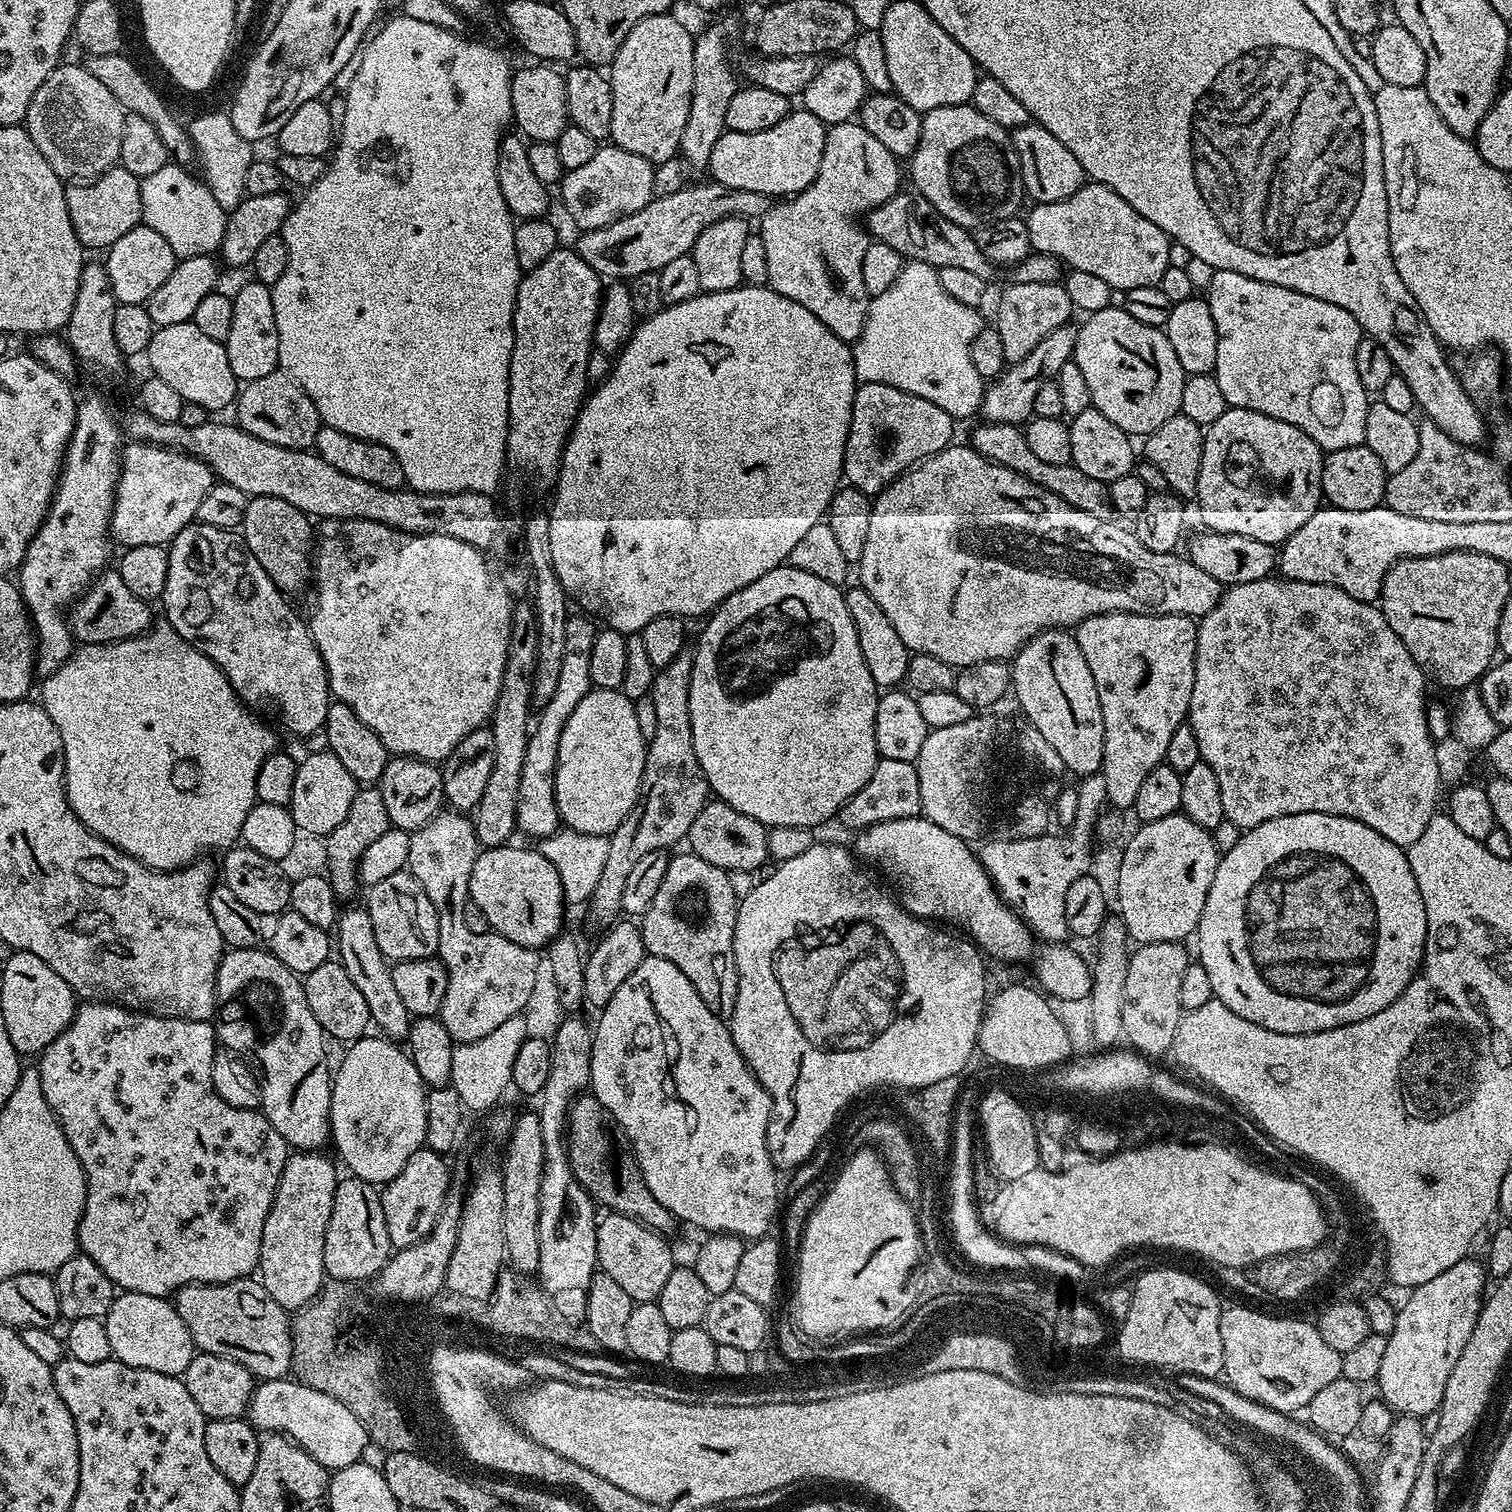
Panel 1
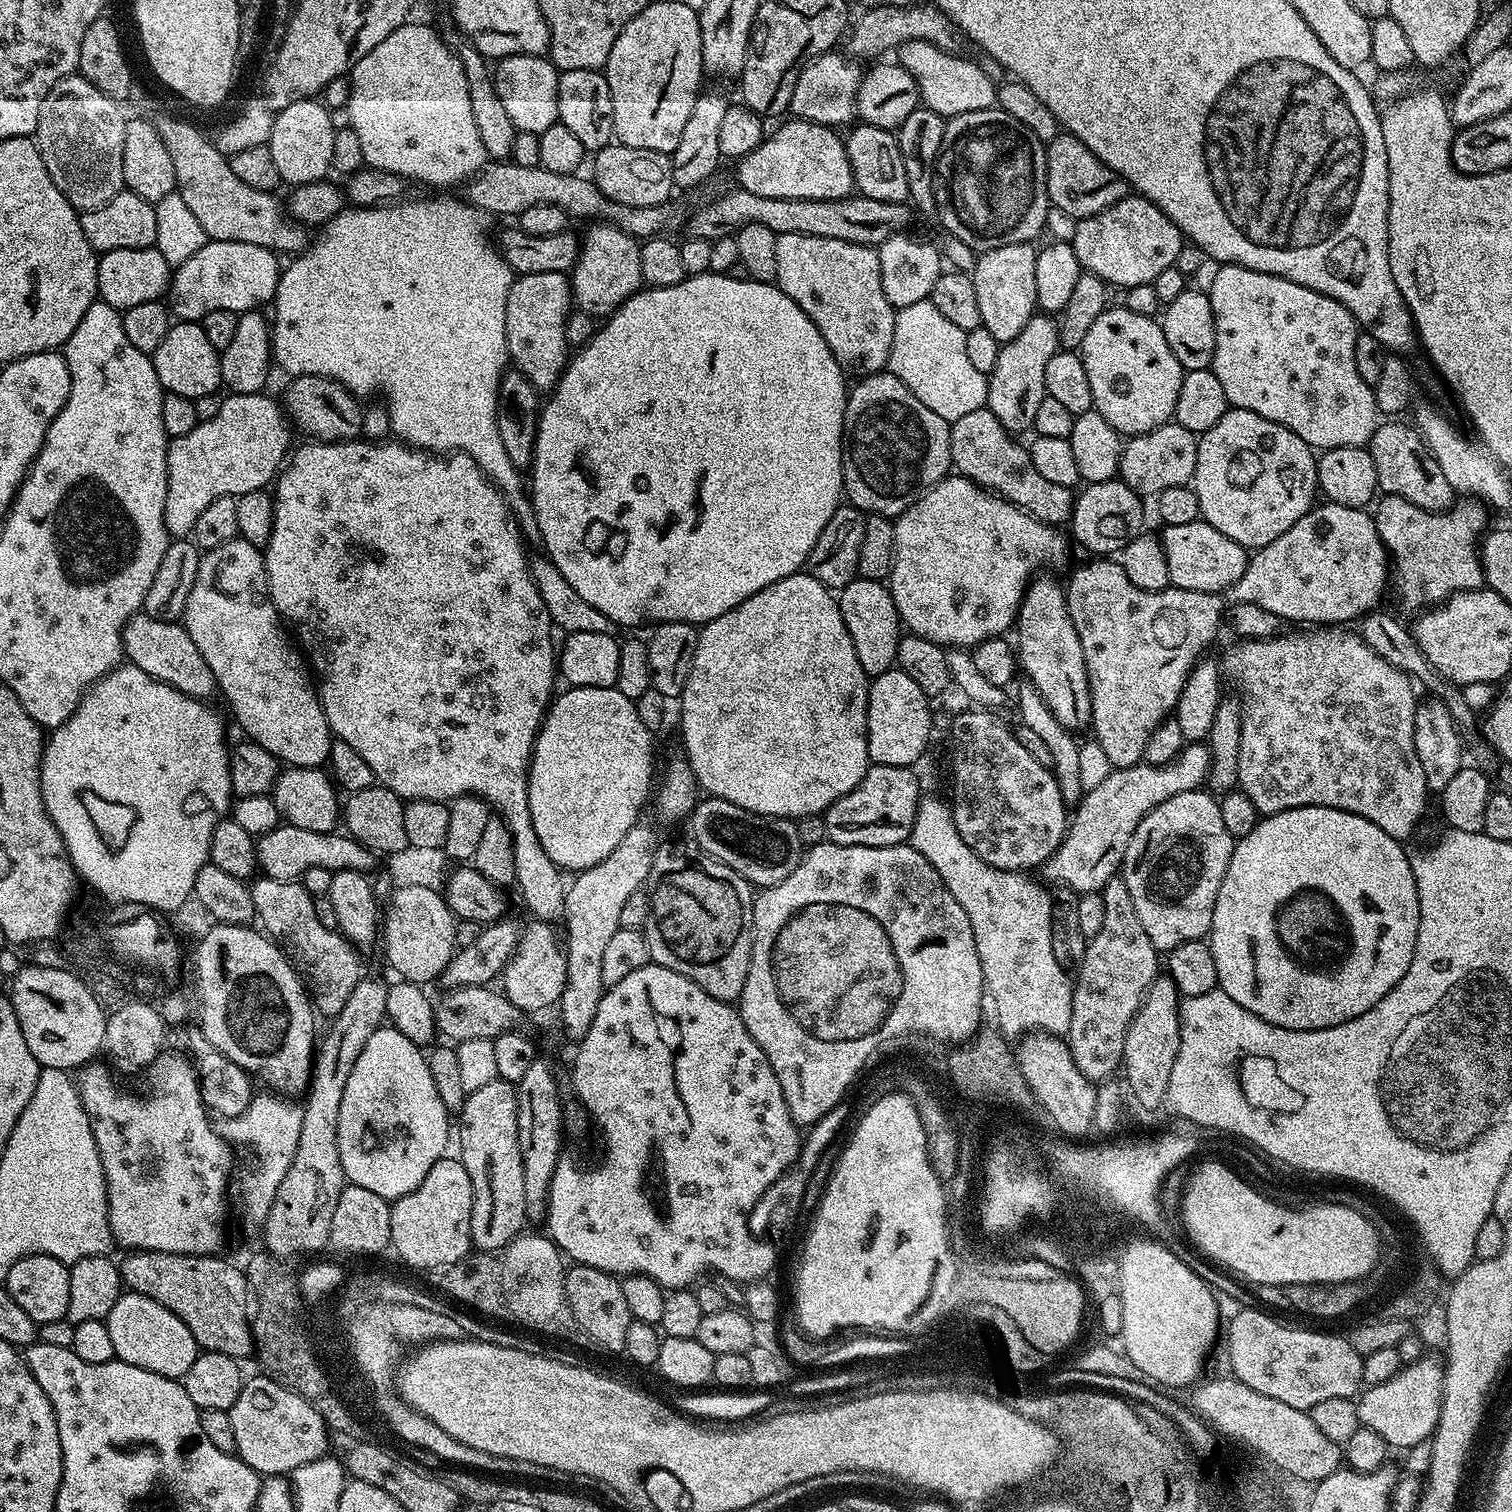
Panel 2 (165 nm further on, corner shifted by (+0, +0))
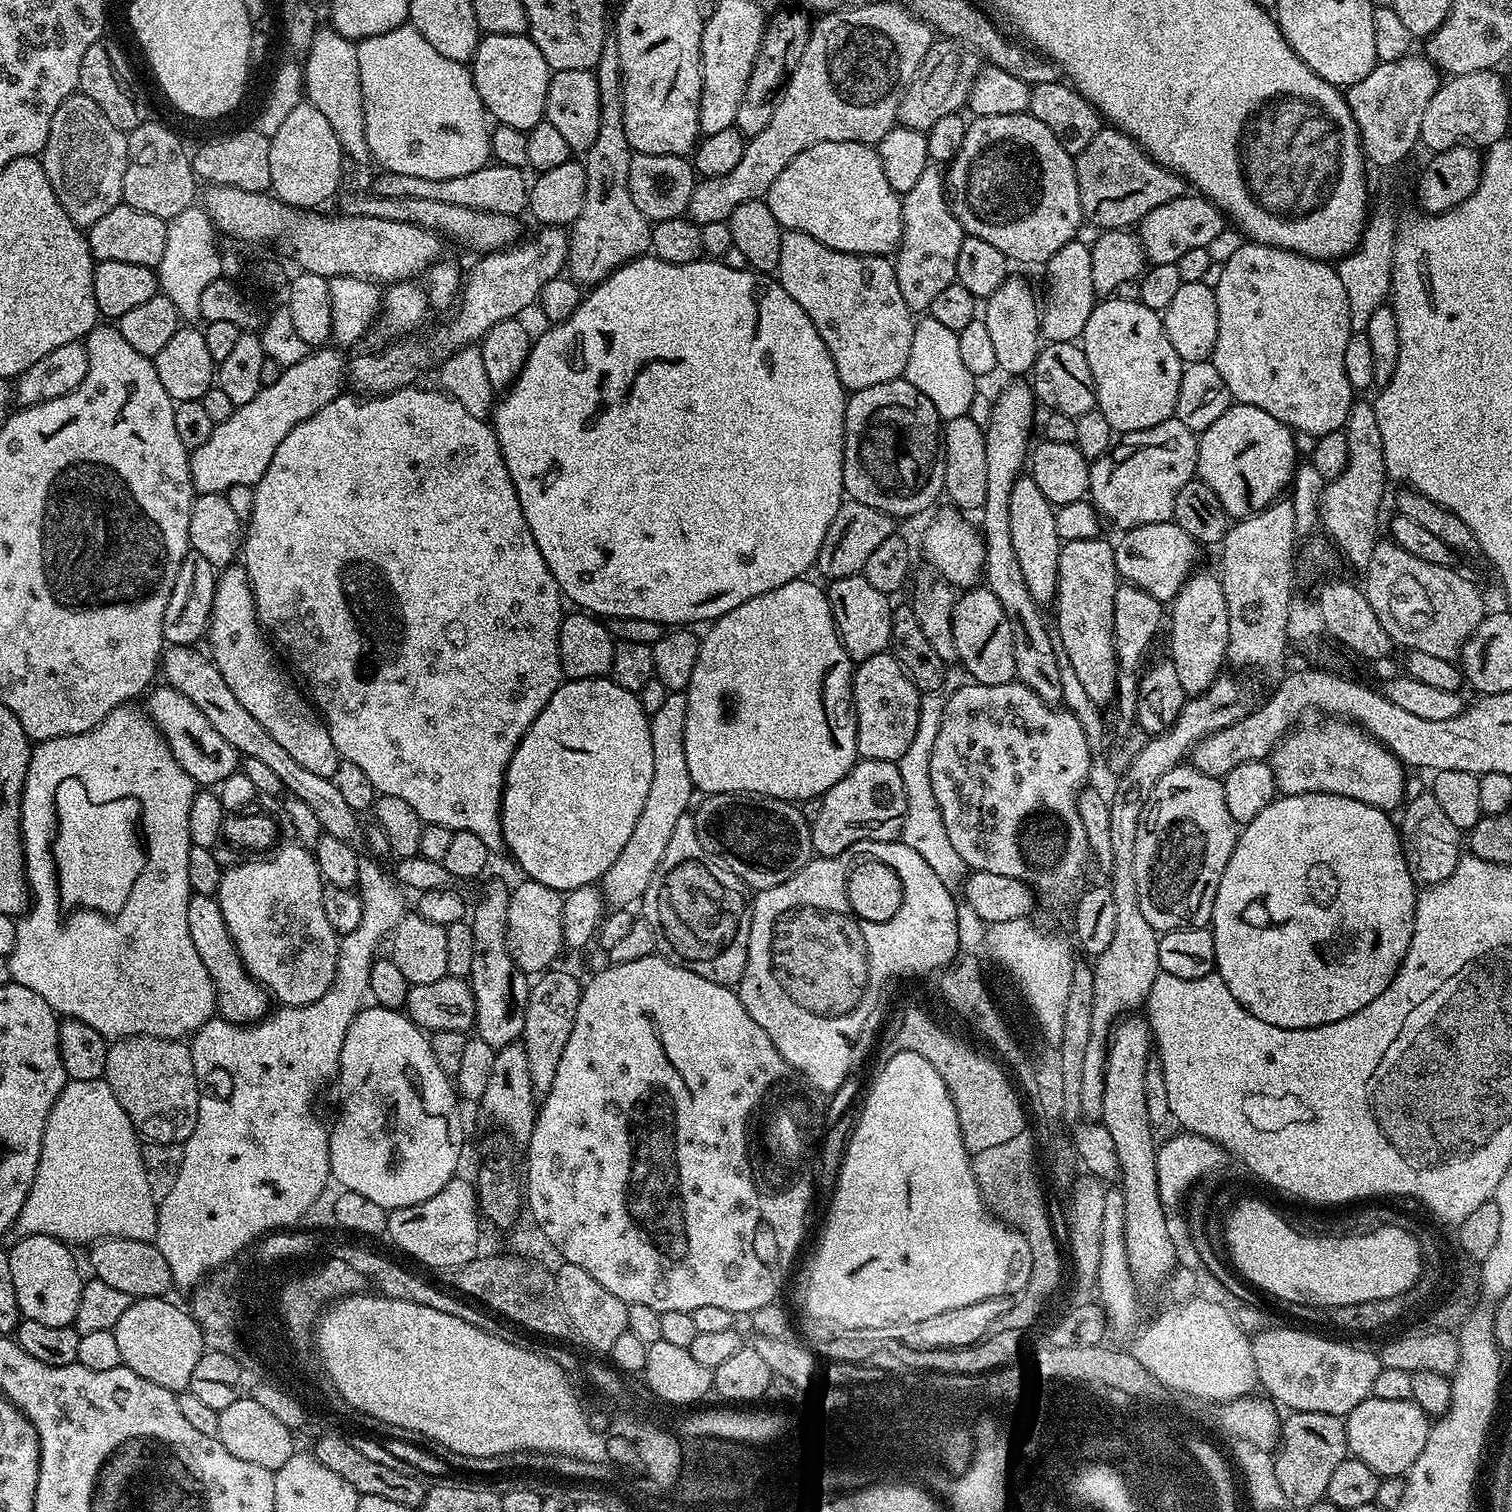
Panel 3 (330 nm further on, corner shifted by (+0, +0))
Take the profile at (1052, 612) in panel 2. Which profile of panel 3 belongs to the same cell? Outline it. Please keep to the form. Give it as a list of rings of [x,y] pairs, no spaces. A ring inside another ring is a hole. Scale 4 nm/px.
[[[1028,474],[1020,475],[1014,482],[1014,490],[1010,490],[1010,538],[1014,541],[1014,554],[1018,558],[1018,566],[1022,566],[1022,575],[1026,581],[1026,590],[1030,590],[1030,598],[1039,606],[1051,605],[1055,601],[1056,591],[1058,590],[1058,554],[1062,541],[1056,525],[1056,508],[1048,501],[1046,494],[1042,494],[1042,490],[1038,488],[1038,482],[1034,482],[1031,475]]]

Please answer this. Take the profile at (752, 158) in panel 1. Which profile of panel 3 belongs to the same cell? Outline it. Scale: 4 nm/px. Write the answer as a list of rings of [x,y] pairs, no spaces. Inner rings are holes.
[[[818,142],[814,146],[802,150],[802,154],[795,156],[790,162],[790,166],[786,166],[786,170],[782,170],[782,174],[778,174],[778,178],[774,178],[774,186],[770,186],[766,199],[770,206],[770,211],[774,213],[774,218],[778,218],[781,228],[790,232],[810,234],[810,238],[822,242],[822,246],[830,246],[839,252],[853,252],[859,256],[888,256],[895,253],[900,246],[900,239],[902,238],[902,206],[900,201],[902,196],[901,193],[896,192],[890,186],[890,182],[886,178],[886,170],[882,170],[880,155],[877,154],[875,147],[871,144]]]

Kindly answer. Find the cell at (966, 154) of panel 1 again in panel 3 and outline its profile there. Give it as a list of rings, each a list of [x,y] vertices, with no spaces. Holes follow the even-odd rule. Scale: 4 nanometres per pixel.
[[[1028,112],[975,117],[967,125],[962,146],[956,152],[956,156],[953,157],[946,169],[948,169],[948,172],[946,171],[946,175],[944,176],[944,186],[948,194],[948,209],[954,214],[954,218],[958,218],[958,222],[964,227],[967,235],[990,242],[1009,261],[1014,262],[1014,260],[1017,260],[1020,264],[1047,265],[1048,259],[1054,254],[1058,254],[1058,250],[1062,250],[1062,246],[1066,246],[1066,242],[1077,239],[1079,232],[1076,231],[1079,230],[1080,224],[1083,225],[1085,223],[1085,218],[1082,214],[1082,198],[1078,194],[1075,159],[1064,149],[1062,142],[1058,142],[1058,138],[1054,138],[1054,134],[1050,134],[1048,127],[1043,122],[1038,122],[1038,118],[1034,118]]]

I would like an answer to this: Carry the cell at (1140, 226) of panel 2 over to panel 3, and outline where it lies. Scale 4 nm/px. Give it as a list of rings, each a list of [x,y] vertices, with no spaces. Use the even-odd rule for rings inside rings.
[[[1185,194],[1158,206],[1158,210],[1150,210],[1150,214],[1143,216],[1138,225],[1140,245],[1144,247],[1149,265],[1177,264],[1184,254],[1195,247],[1207,248],[1225,230],[1224,211],[1199,194]]]

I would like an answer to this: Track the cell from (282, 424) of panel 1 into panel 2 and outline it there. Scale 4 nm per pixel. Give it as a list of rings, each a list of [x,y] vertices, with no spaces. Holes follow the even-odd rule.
[[[298,376],[291,383],[282,404],[287,419],[297,429],[300,427],[302,431],[309,432],[309,437],[325,442],[354,440],[361,435],[365,409],[360,406],[361,401],[337,380],[325,376]]]

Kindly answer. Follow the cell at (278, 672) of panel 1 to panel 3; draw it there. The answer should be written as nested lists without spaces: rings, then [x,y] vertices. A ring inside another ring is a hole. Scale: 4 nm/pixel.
[[[243,563],[229,564],[216,577],[214,606],[208,623],[206,644],[212,647],[210,659],[222,678],[226,678],[226,686],[230,686],[234,698],[242,702],[243,708],[256,719],[258,726],[267,730],[270,738],[274,738],[282,750],[287,750],[294,762],[306,766],[306,770],[329,778],[335,777],[341,759],[336,753],[334,742],[330,742],[328,725],[306,699],[305,693],[300,693],[292,685],[291,678],[276,661],[272,653],[273,645],[256,616],[256,599]]]

